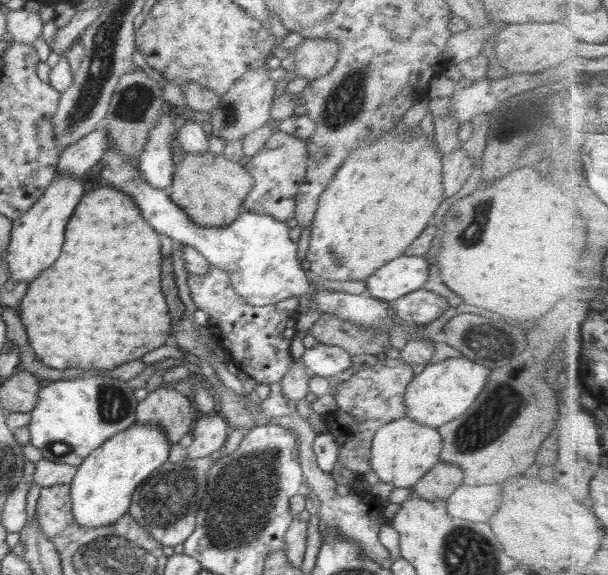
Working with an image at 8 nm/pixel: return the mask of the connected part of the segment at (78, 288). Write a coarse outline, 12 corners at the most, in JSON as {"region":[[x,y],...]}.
{"region":[[86,192],[18,305],[36,358],[113,370],[165,346],[161,234]]}

